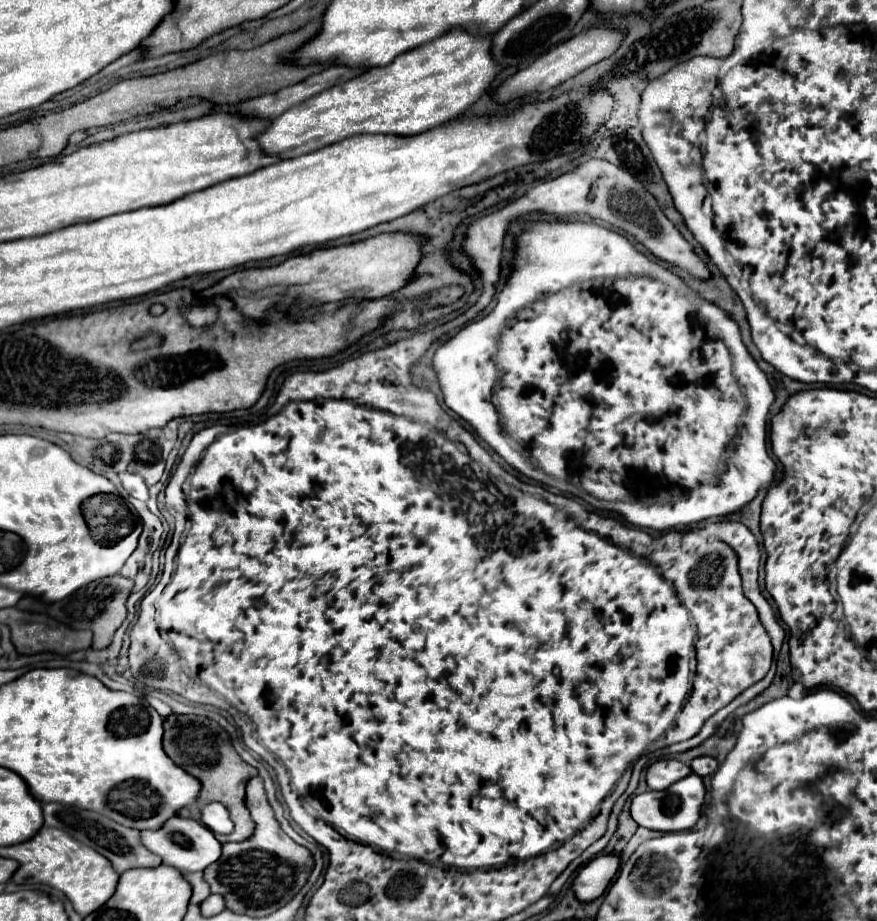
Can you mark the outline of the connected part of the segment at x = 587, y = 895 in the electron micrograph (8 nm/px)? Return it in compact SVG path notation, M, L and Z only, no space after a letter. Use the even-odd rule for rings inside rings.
M600 856L588 862L572 882L572 890L580 902L592 902L604 894L620 864L620 856Z

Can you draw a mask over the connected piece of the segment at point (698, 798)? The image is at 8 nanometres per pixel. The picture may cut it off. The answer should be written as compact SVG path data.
M690 774L666 790L660 790L660 792L648 790L648 792L634 796L630 812L638 826L644 826L650 830L658 830L658 832L690 830L700 818L700 808L704 804L704 796L706 796L706 788L702 784L702 778L698 774Z

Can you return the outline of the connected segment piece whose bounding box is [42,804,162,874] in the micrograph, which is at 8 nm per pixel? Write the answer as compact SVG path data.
M44 804L42 812L44 812L44 826L64 830L66 834L80 840L82 844L98 850L102 856L106 856L112 862L112 866L118 874L122 874L130 868L156 868L162 864L162 860L156 854L152 854L148 848L142 846L138 830L126 828L126 826L122 826L122 824L118 824L98 812L80 810L76 806L64 806L64 804Z

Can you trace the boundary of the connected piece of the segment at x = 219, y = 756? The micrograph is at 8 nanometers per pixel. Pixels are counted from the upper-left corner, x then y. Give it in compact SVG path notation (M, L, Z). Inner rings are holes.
M172 714L164 720L162 746L164 746L164 752L174 760L174 764L184 768L188 774L198 778L202 784L202 790L200 790L196 802L182 808L178 814L186 816L186 818L198 818L198 812L202 806L206 806L210 802L220 802L228 808L232 822L234 822L234 832L228 834L224 840L226 842L242 842L242 840L250 838L254 832L254 822L244 804L244 788L246 788L246 782L258 774L258 770L254 766L246 764L236 754L226 730L220 728L214 720L208 720L204 716Z

